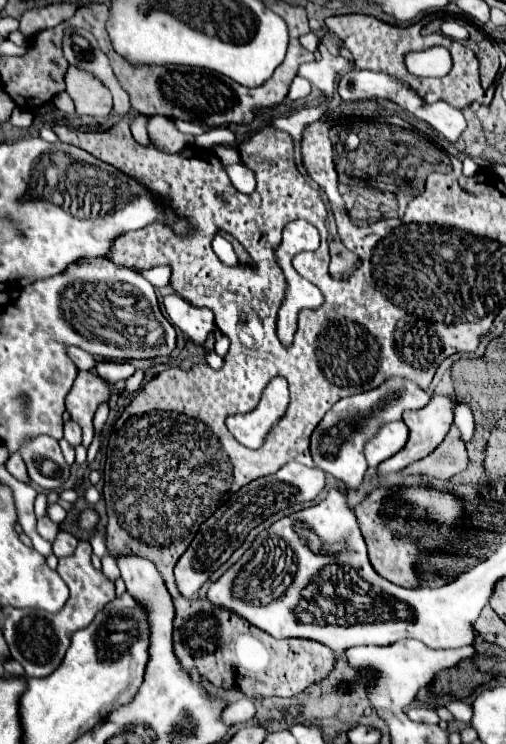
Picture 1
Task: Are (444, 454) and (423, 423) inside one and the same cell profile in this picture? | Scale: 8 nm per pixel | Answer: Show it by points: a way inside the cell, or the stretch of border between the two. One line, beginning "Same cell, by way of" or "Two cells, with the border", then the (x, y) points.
Two cells, with the border (403, 472), (410, 464), (420, 461), (422, 458), (426, 458), (428, 454), (434, 452), (444, 441), (450, 428)

